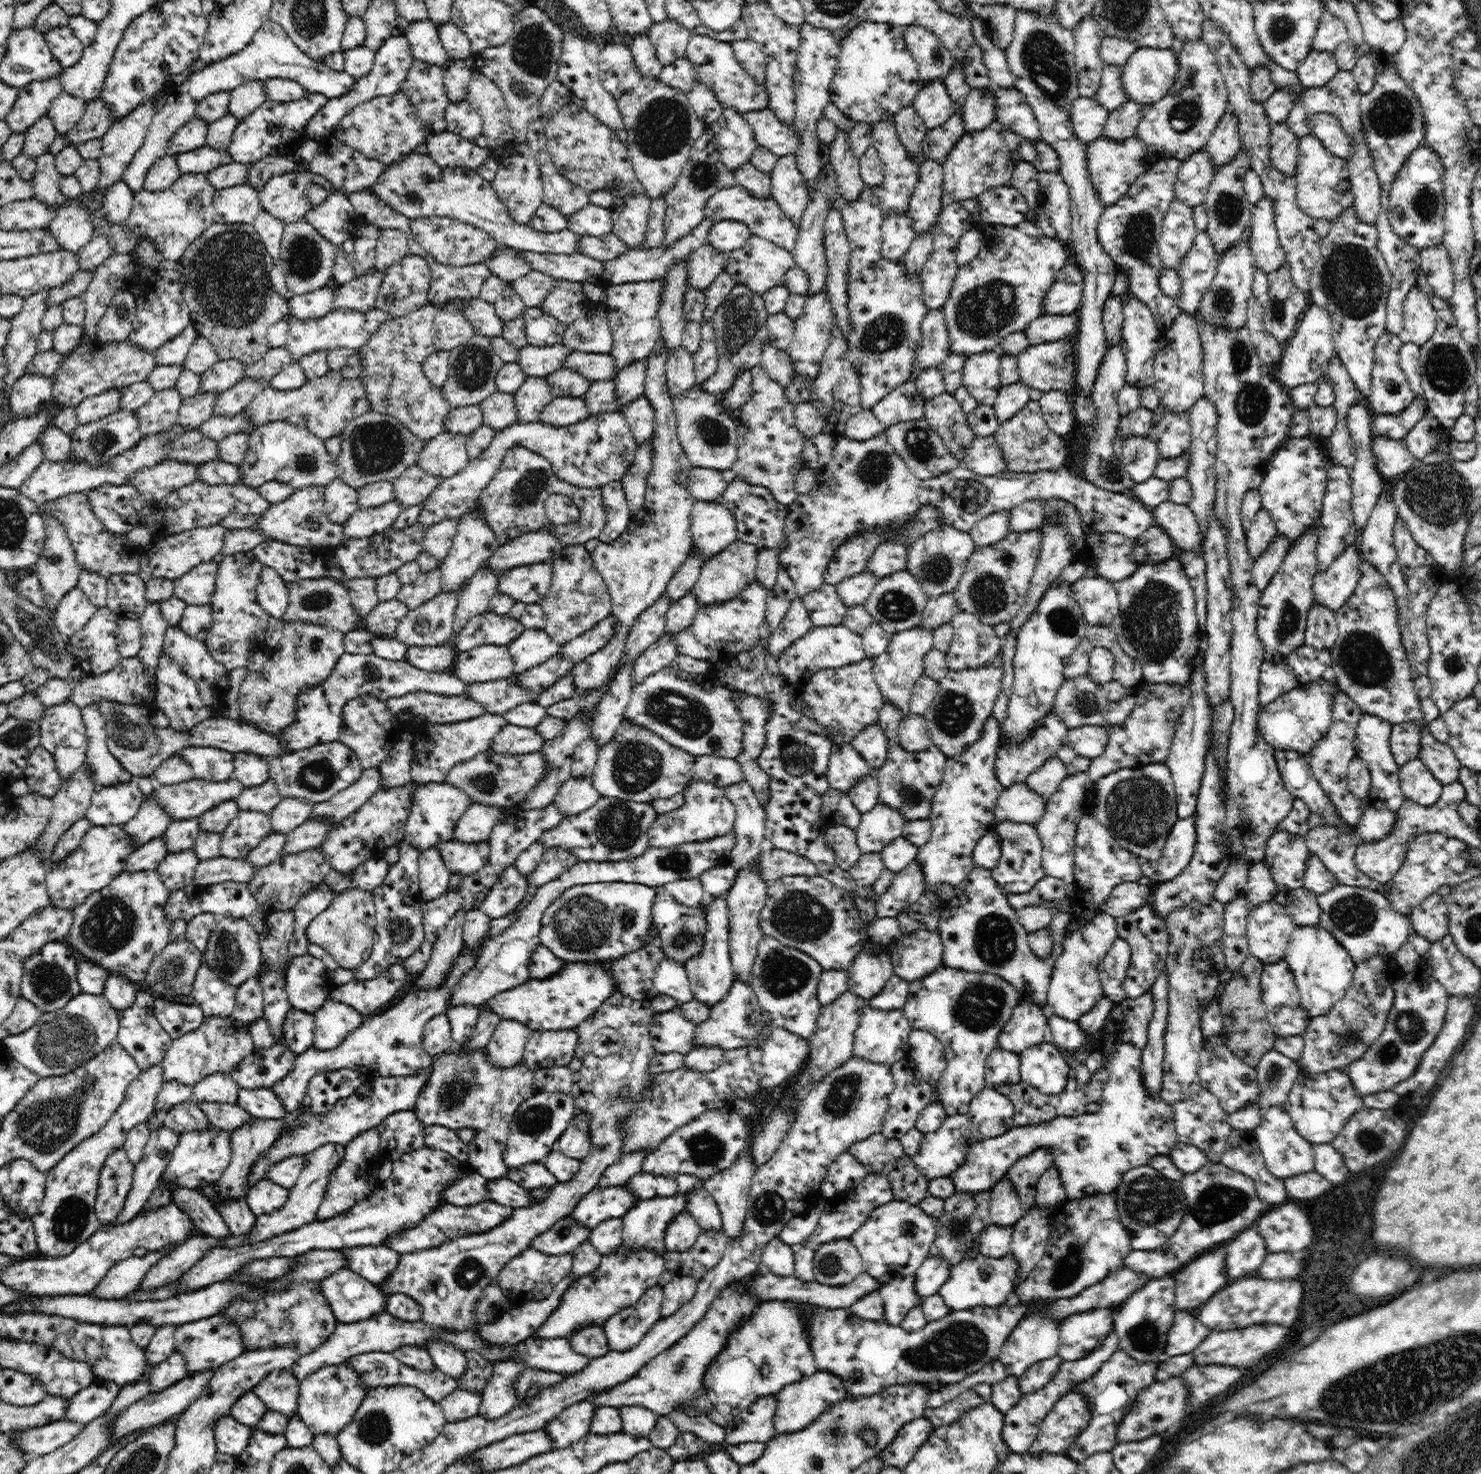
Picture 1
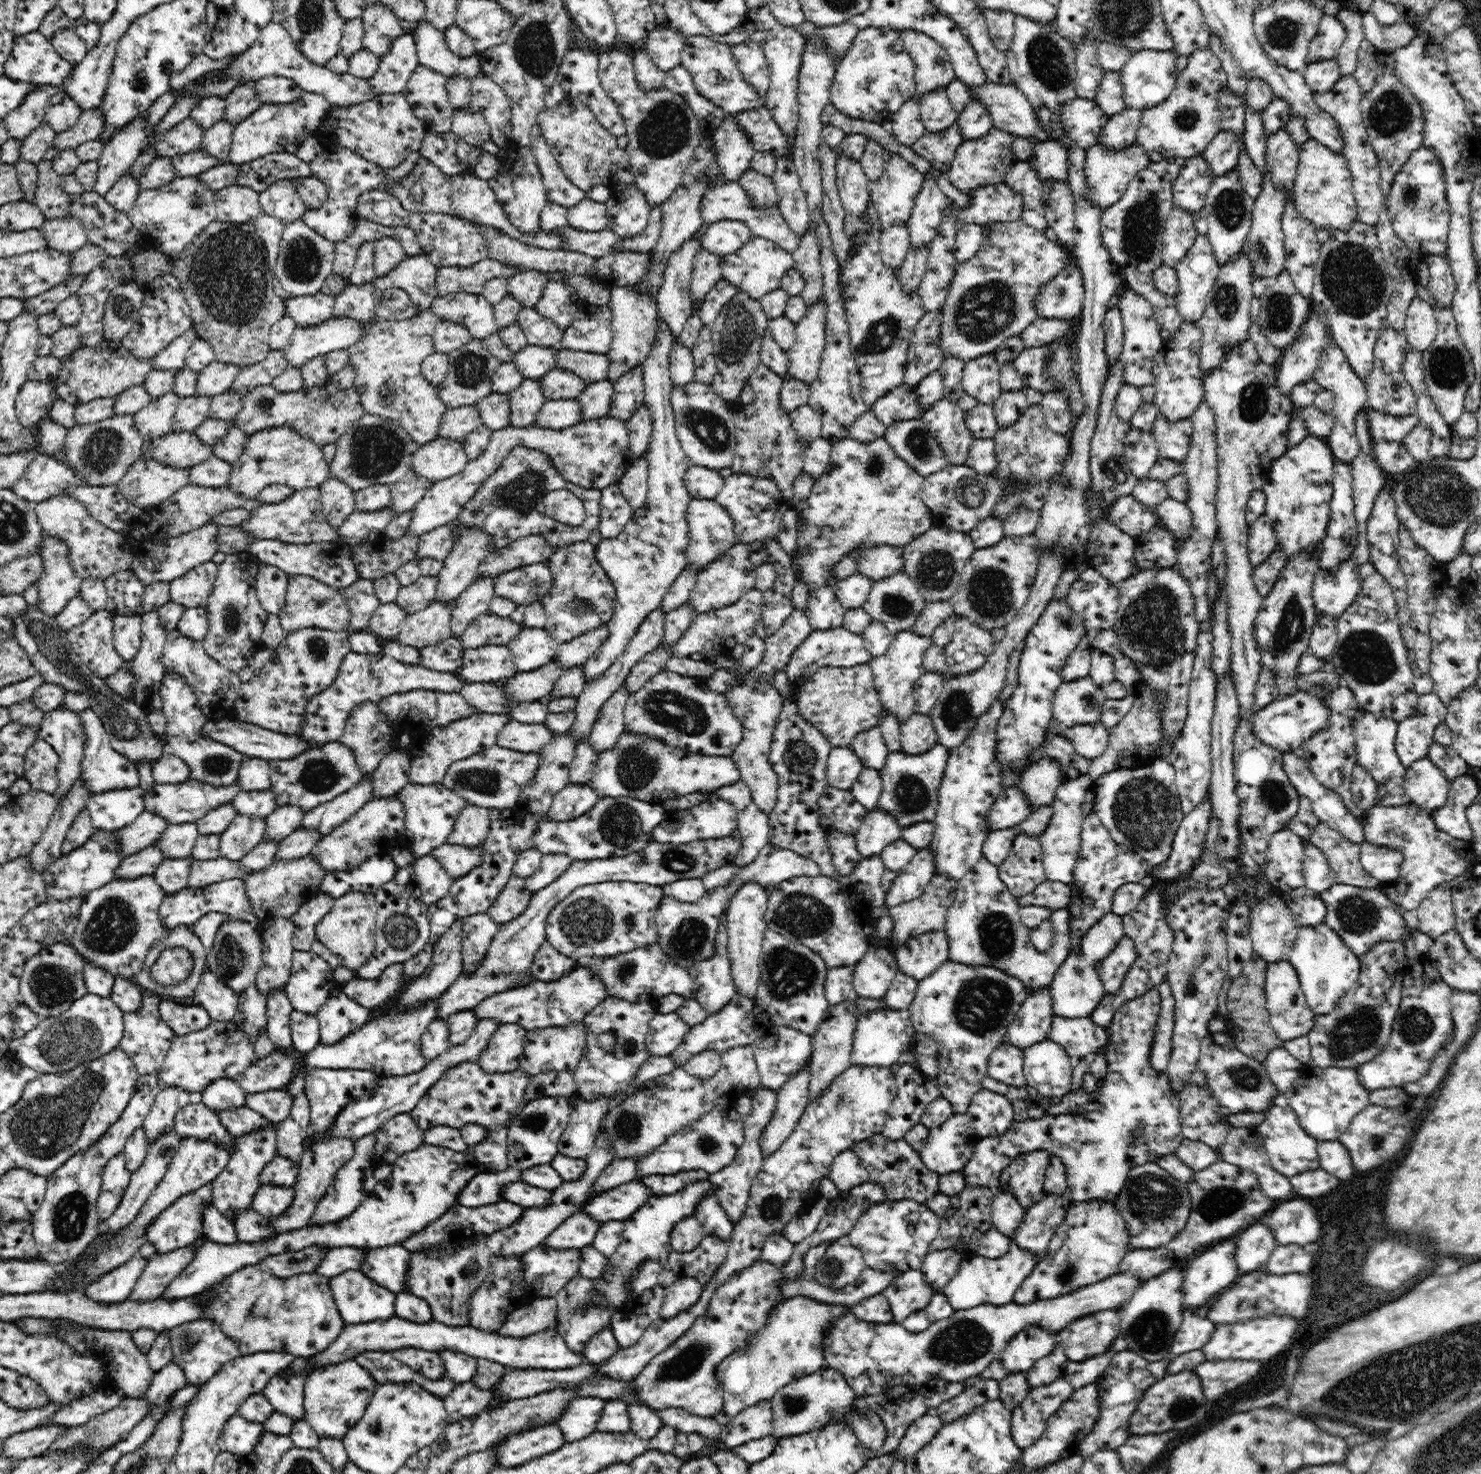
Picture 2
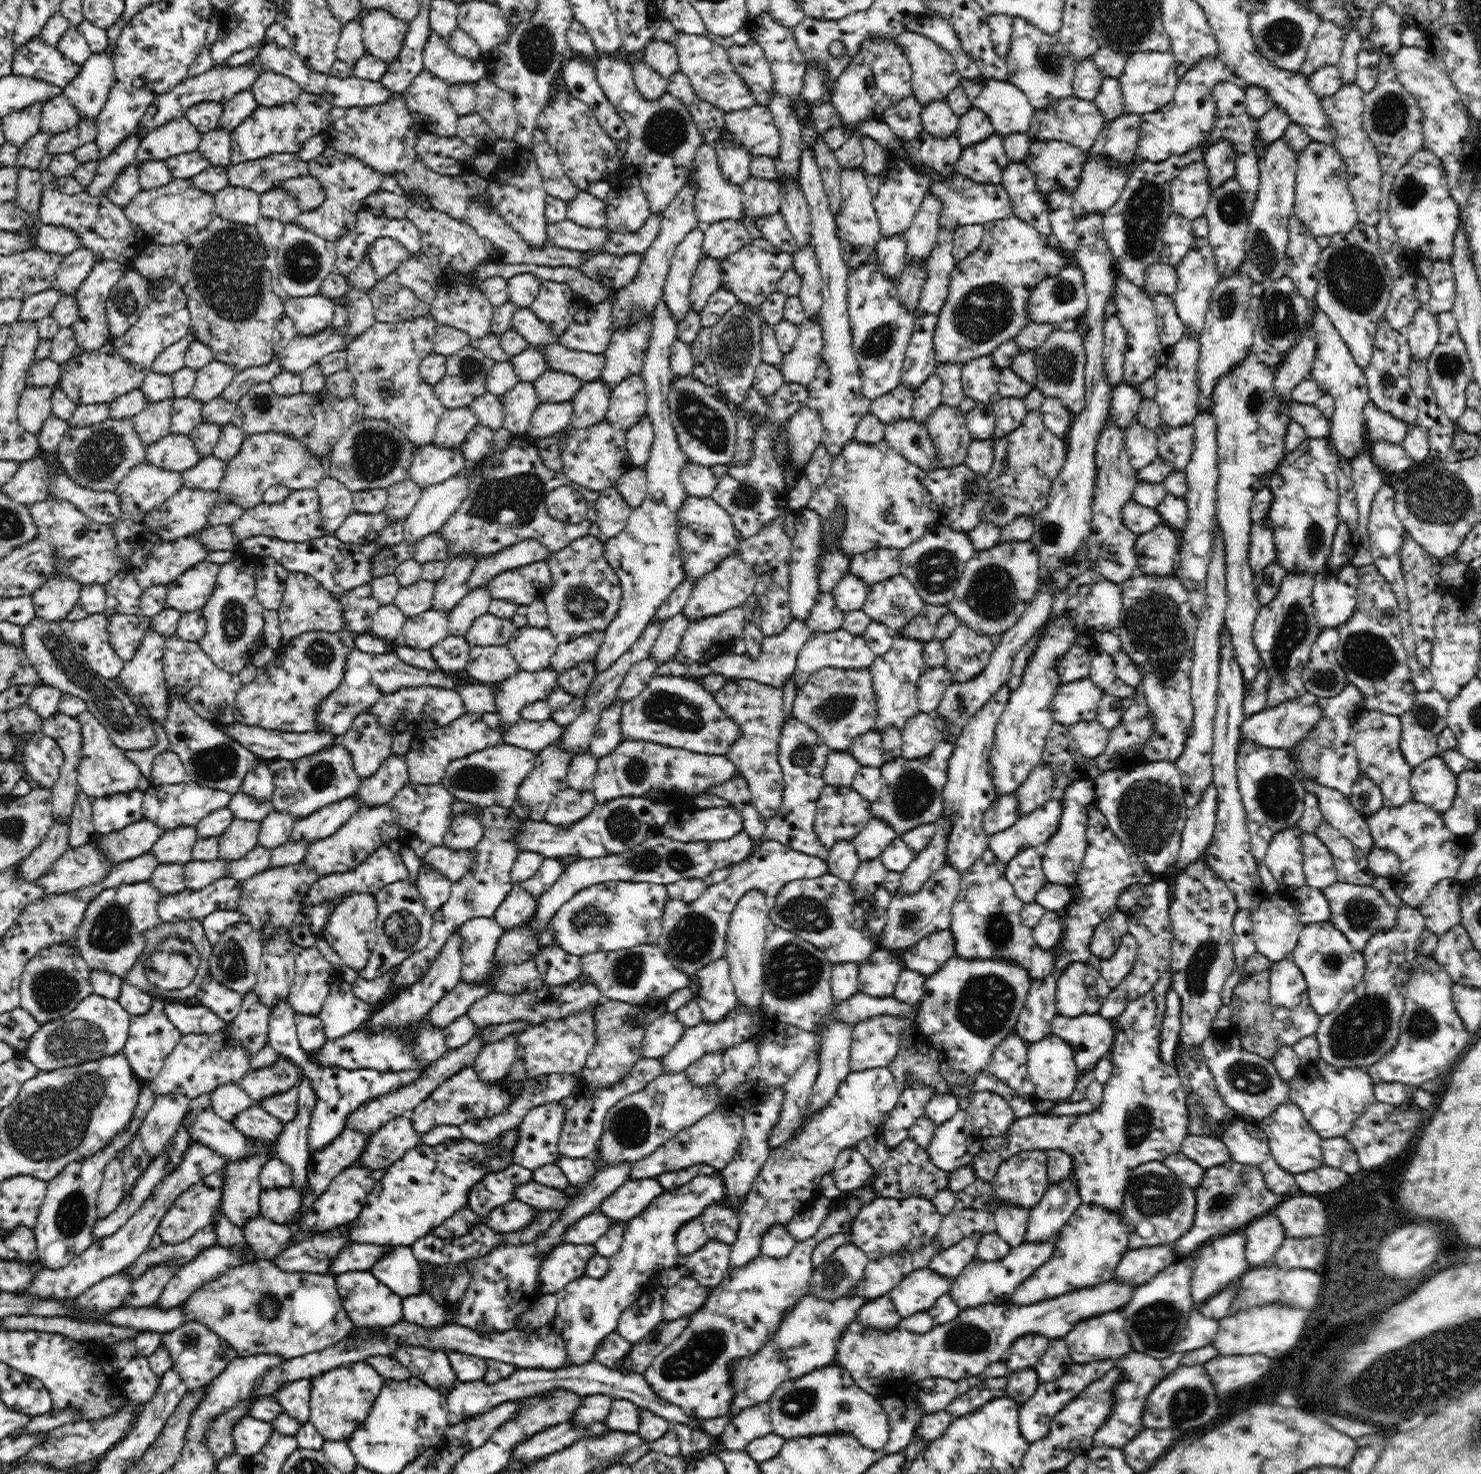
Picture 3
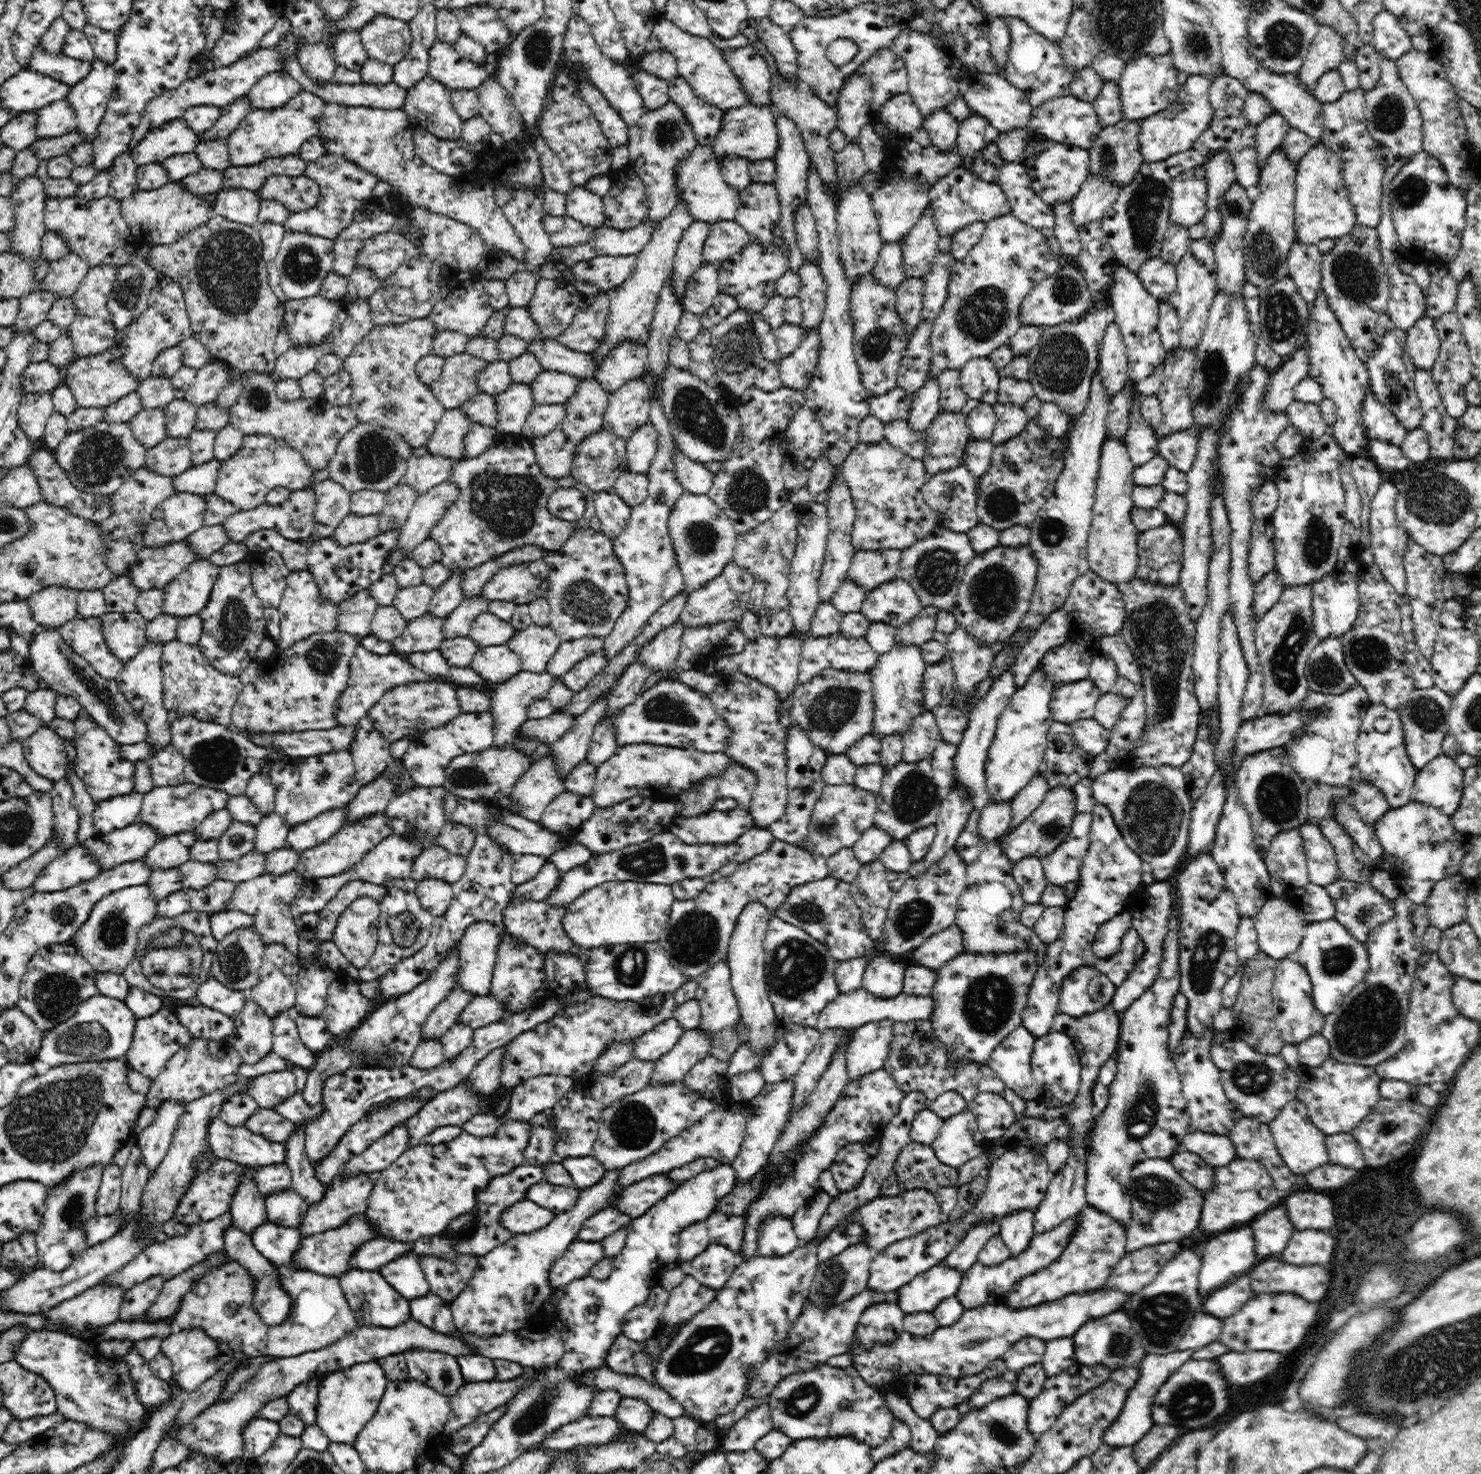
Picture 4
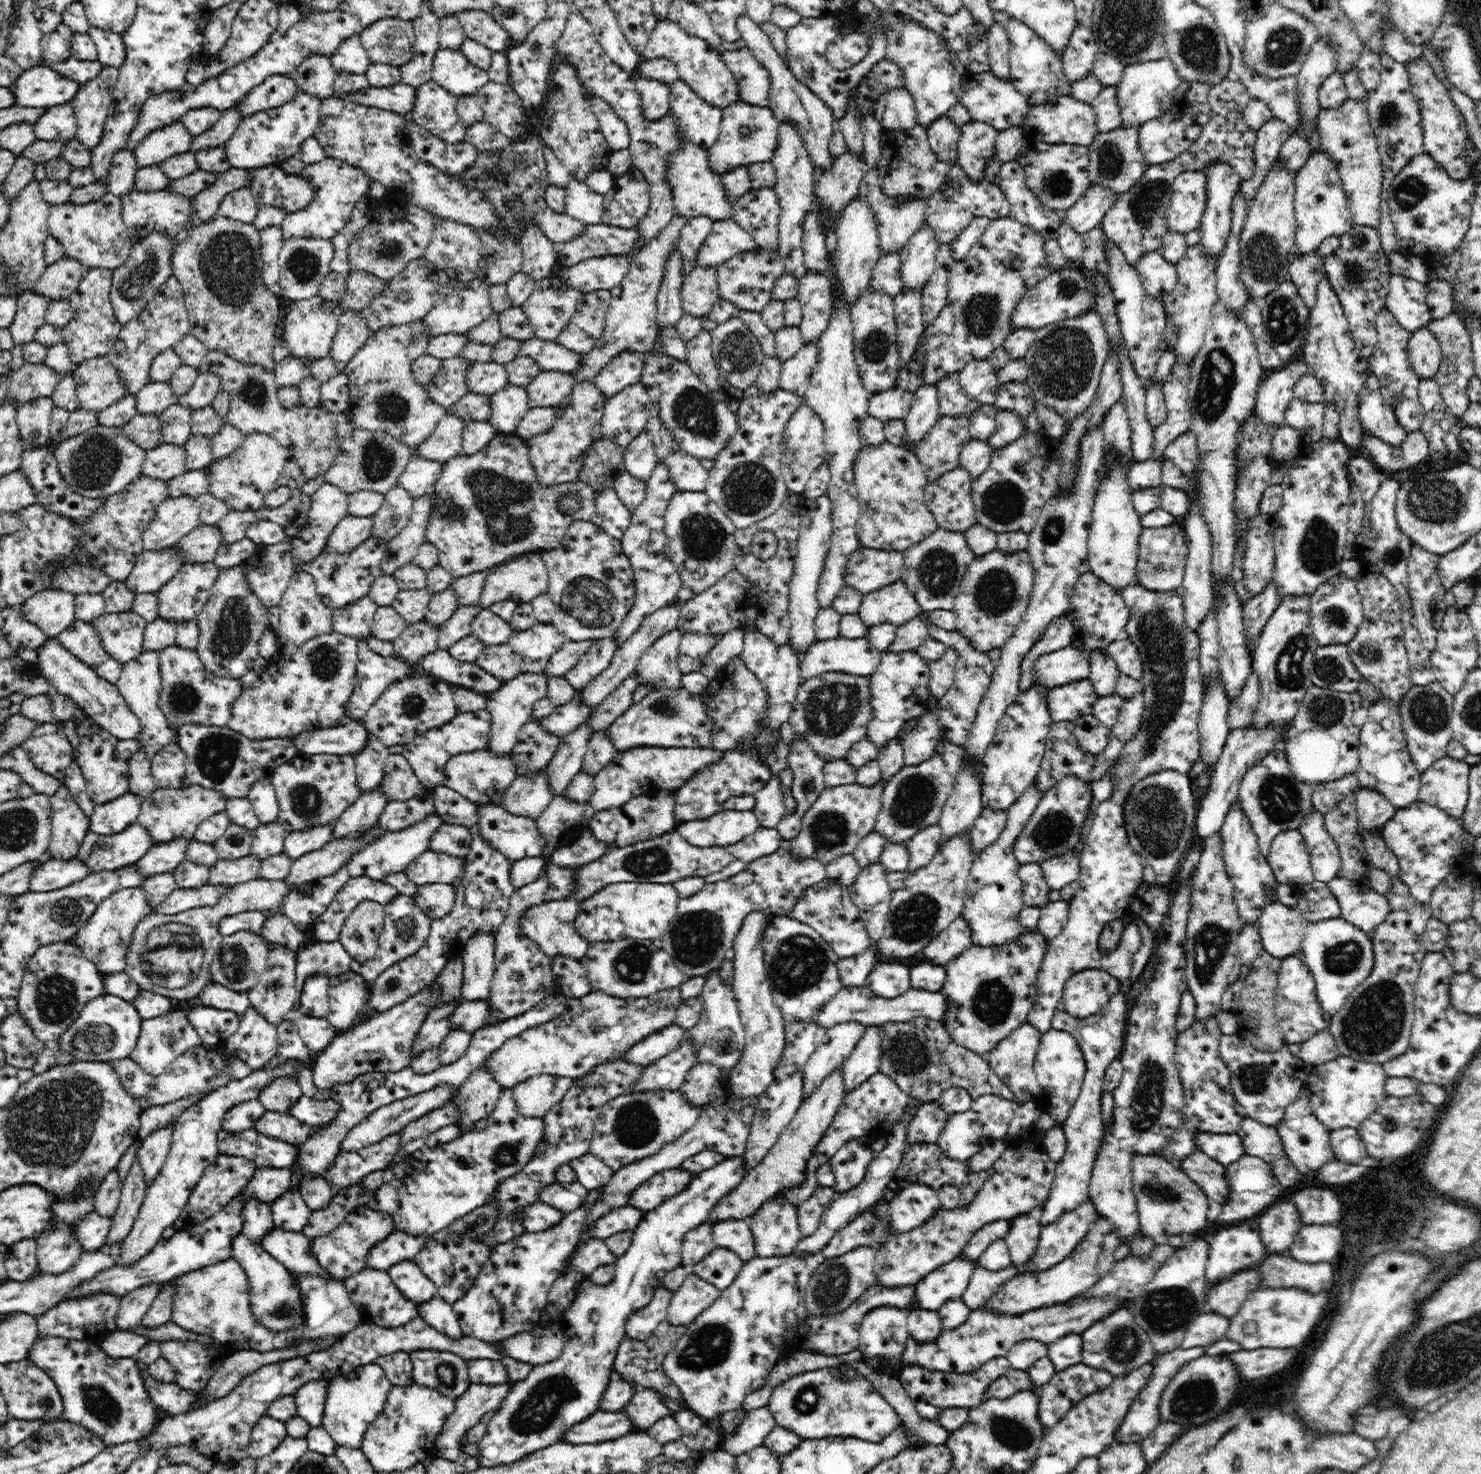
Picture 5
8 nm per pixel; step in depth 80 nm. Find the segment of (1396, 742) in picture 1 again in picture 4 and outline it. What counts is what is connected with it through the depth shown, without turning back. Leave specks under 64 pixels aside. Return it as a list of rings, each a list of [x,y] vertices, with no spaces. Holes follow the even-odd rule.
[[[1434,686],[1430,688],[1415,688],[1410,695],[1408,704],[1399,710],[1403,724],[1404,746],[1408,758],[1417,769],[1424,768],[1427,762],[1443,754],[1442,740],[1449,733],[1450,727],[1446,722],[1450,713],[1451,698],[1442,689]]]

